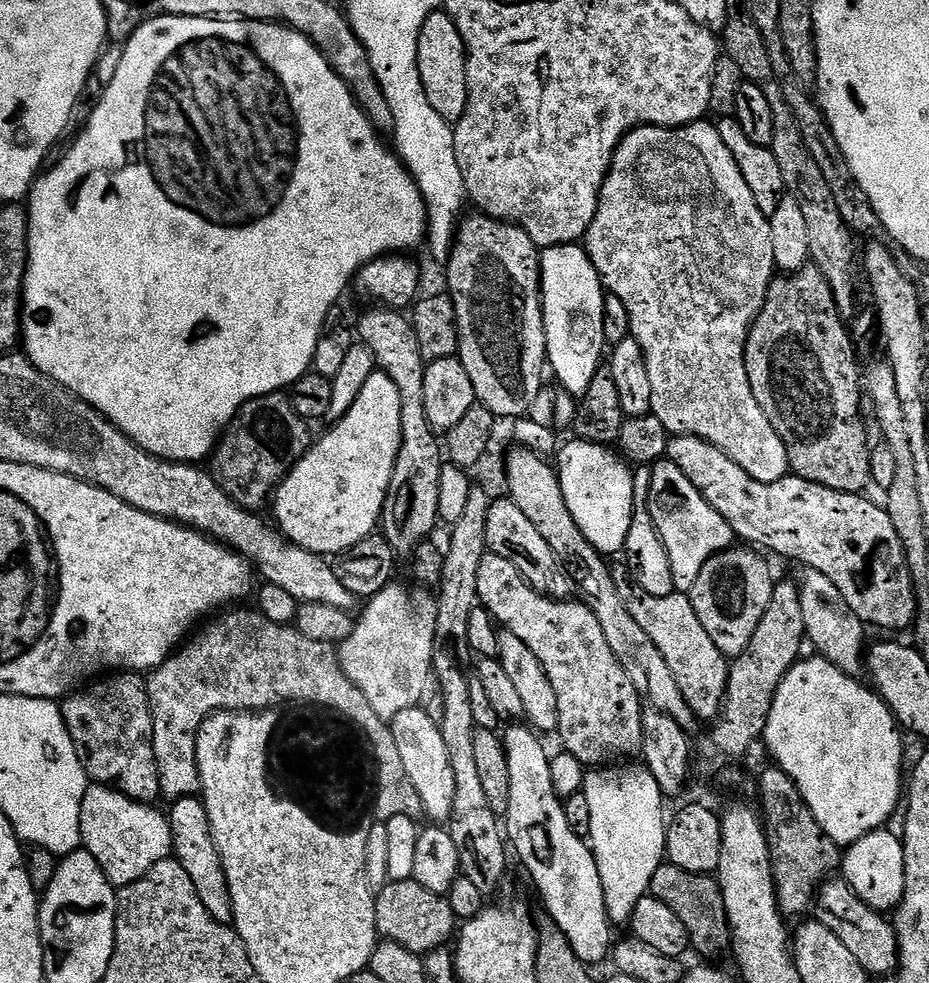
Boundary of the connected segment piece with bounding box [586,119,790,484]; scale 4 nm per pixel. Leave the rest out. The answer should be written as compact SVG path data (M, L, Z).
M707 119L696 120L681 128L659 128L647 124L645 128L636 128L627 132L612 156L612 165L604 185L600 191L598 210L594 214L594 222L590 222L590 230L586 237L586 247L590 262L594 262L594 270L598 270L600 281L611 295L622 298L626 305L626 314L630 314L630 336L642 346L642 354L646 358L646 371L650 373L651 415L662 422L664 429L672 436L697 436L722 450L750 478L758 482L778 482L789 475L788 455L782 438L770 426L762 406L754 398L754 390L750 390L750 378L746 374L744 351L748 341L748 329L756 320L756 315L766 302L768 287L771 286L778 269L774 262L774 246L770 239L770 222L768 217L754 206L754 197L750 195L750 186L746 186L746 178L742 178L742 170L738 170L738 162L734 162L734 154L726 150L726 142L722 142L722 134L718 134L716 124Z

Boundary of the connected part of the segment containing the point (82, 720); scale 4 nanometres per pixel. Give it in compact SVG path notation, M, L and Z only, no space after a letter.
M122 672L109 675L103 682L89 683L83 690L71 693L60 704L60 712L64 715L64 725L74 742L74 750L93 785L114 788L140 804L155 805L161 799L158 766L154 758L154 722L148 697L148 681L143 675Z

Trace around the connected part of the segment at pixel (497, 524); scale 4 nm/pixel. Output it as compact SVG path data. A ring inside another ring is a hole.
M510 498L493 499L490 506L490 515L486 518L486 542L488 543L488 552L498 554L498 558L506 558L514 570L527 582L534 591L539 592L541 596L551 596L553 598L568 598L573 595L574 589L568 575L561 568L554 550L538 534L534 527L534 522L522 514L522 510Z

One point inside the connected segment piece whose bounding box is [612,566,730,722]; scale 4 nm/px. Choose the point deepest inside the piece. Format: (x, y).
(701, 670)

